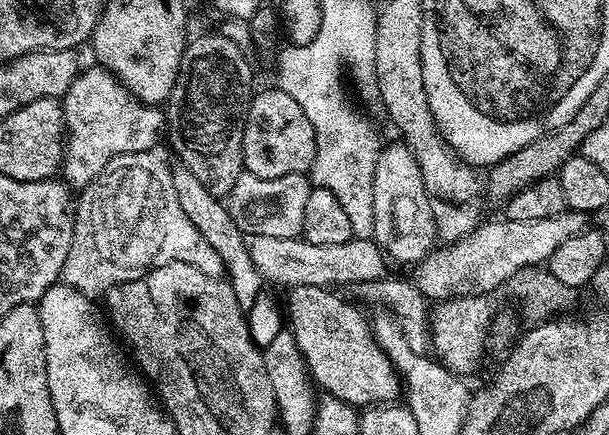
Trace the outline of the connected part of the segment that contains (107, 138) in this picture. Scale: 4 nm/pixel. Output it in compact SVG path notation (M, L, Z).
M92 63L89 69L87 66L78 74L64 93L62 104L66 144L62 177L73 185L73 190L79 191L93 181L104 170L106 163L110 163L110 159L119 153L147 153L157 148L156 136L159 133L161 136L165 128L165 114L157 106L137 101L127 91L121 92L121 97L110 98L107 105L104 97L110 96L112 88L117 88L117 85L109 69Z

